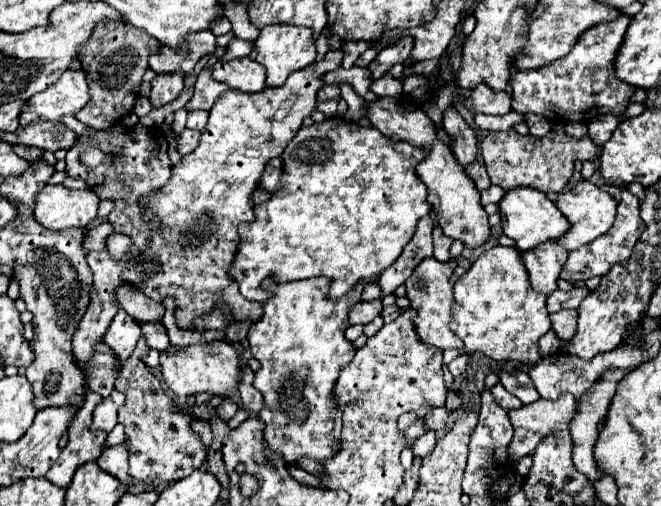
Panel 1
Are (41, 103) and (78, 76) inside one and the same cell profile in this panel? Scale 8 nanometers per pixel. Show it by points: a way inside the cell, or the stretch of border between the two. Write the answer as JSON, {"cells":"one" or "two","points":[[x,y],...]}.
{"cells":"one","points":[[81,92]]}

